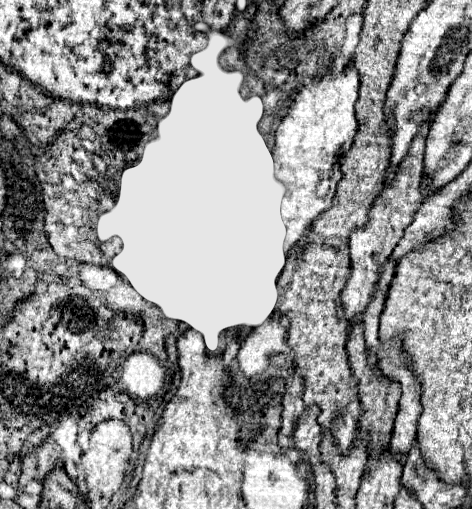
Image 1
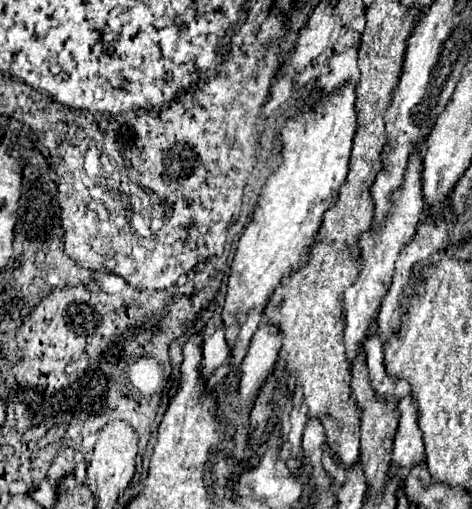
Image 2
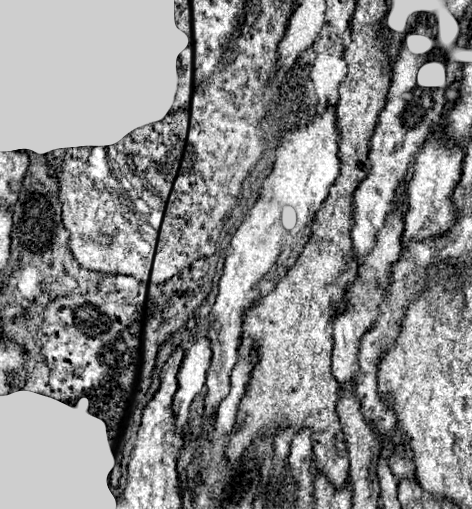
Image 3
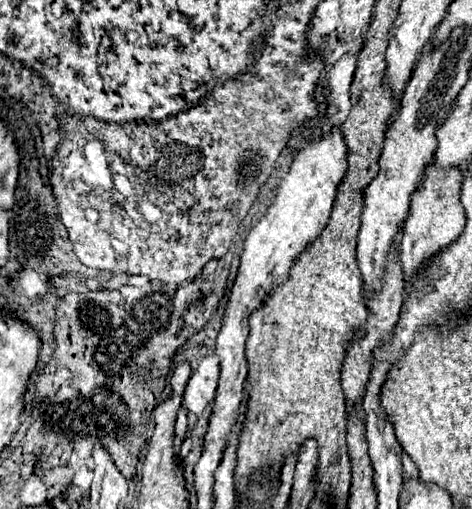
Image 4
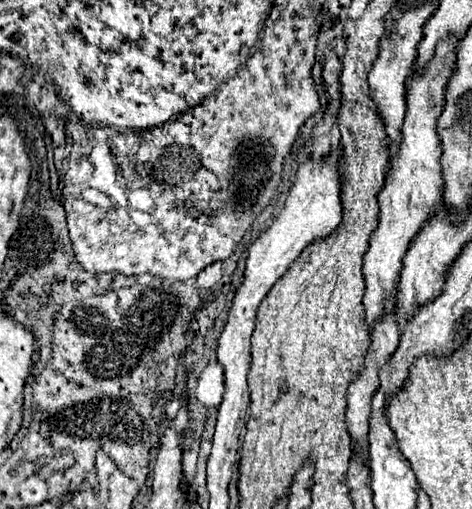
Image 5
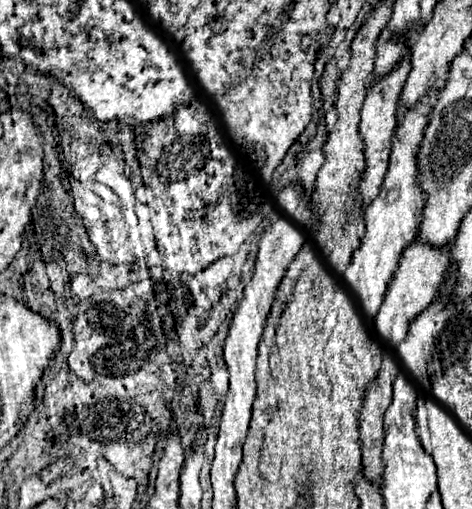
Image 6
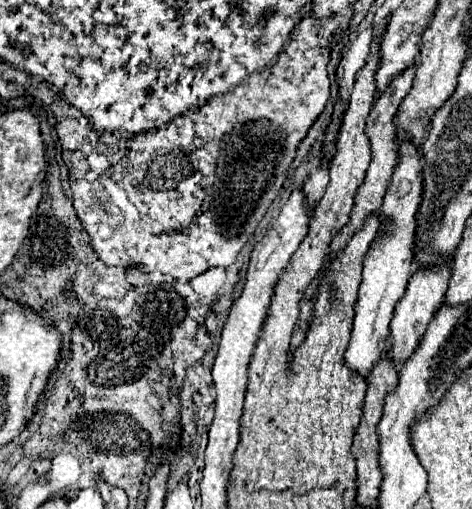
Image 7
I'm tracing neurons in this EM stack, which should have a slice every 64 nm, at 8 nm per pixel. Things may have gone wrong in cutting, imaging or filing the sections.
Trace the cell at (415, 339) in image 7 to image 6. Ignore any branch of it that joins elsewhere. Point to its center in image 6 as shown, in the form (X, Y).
(421, 273)

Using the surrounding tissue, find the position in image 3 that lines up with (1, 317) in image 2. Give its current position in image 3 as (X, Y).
(4, 317)

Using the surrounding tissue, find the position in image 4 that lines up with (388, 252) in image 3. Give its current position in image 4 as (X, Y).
(394, 257)

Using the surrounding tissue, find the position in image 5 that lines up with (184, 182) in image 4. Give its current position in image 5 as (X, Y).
(185, 181)

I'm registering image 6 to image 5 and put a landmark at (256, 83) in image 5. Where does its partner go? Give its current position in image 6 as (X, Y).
(244, 99)

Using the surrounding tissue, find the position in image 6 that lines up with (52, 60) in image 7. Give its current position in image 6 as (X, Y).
(61, 53)

